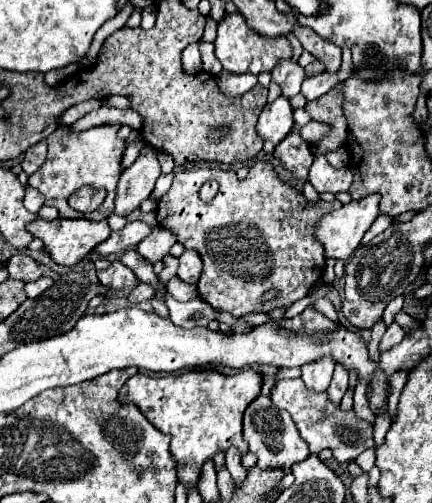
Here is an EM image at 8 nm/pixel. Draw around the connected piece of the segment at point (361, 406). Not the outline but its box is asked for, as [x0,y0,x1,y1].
[354,380,374,420]

